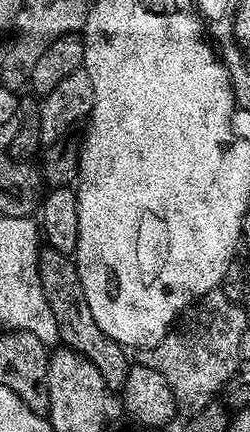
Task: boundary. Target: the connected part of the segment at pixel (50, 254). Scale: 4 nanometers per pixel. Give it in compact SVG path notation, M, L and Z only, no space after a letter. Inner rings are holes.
M45 245L41 249L36 267L46 300L56 317L57 326L65 335L69 334L77 342L75 345L85 355L92 358L109 384L123 383L130 365L129 359L124 359L125 347L115 342L110 336L106 336L106 332L102 332L102 328L98 328L98 320L94 320L94 312L90 312L90 304L86 300L86 292L82 288L82 280L76 270L75 261L69 255L63 254L61 250Z

